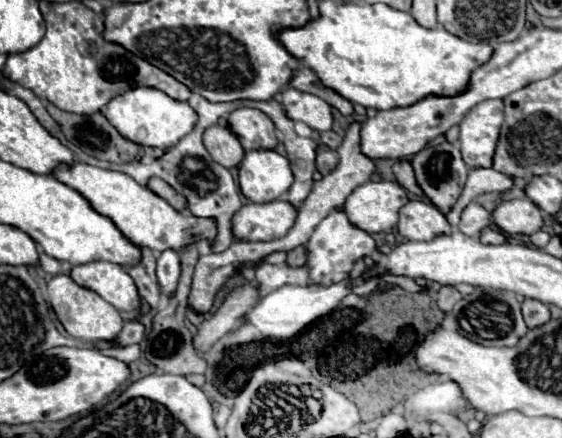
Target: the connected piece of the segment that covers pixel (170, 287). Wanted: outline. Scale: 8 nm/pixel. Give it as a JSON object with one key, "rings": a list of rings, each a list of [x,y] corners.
{"rings":[[[166,249],[160,253],[156,277],[158,277],[162,293],[172,297],[176,287],[178,287],[178,277],[180,277],[180,255],[178,255],[178,251]]]}

